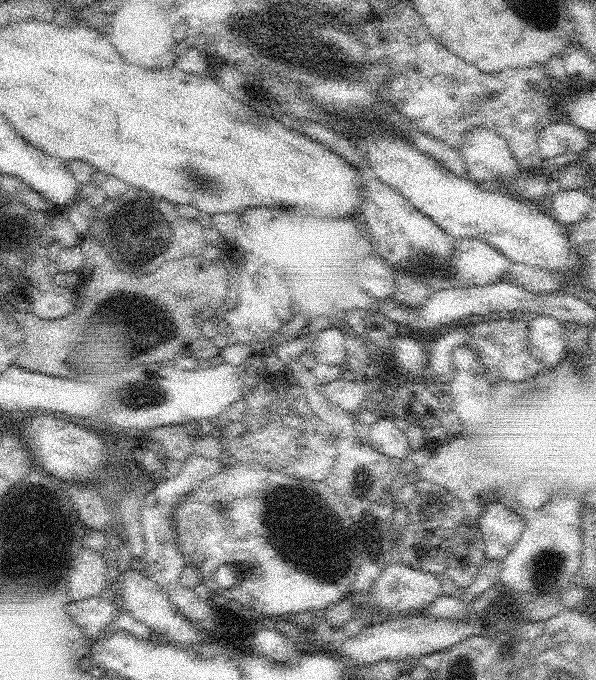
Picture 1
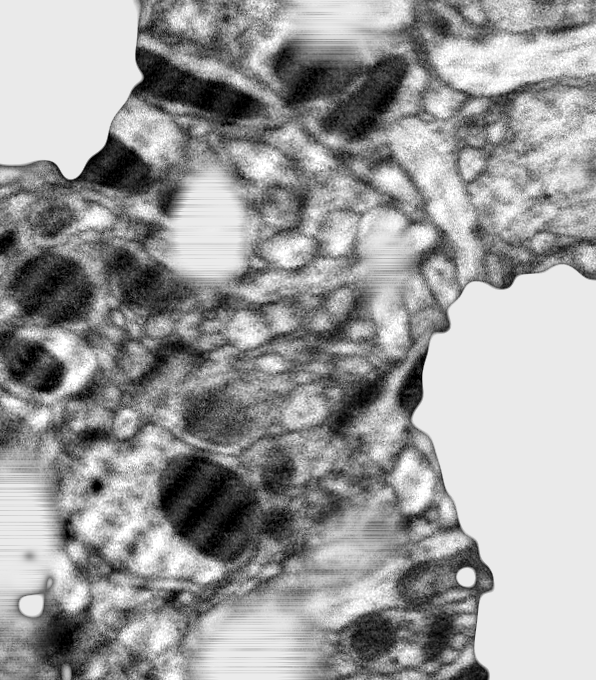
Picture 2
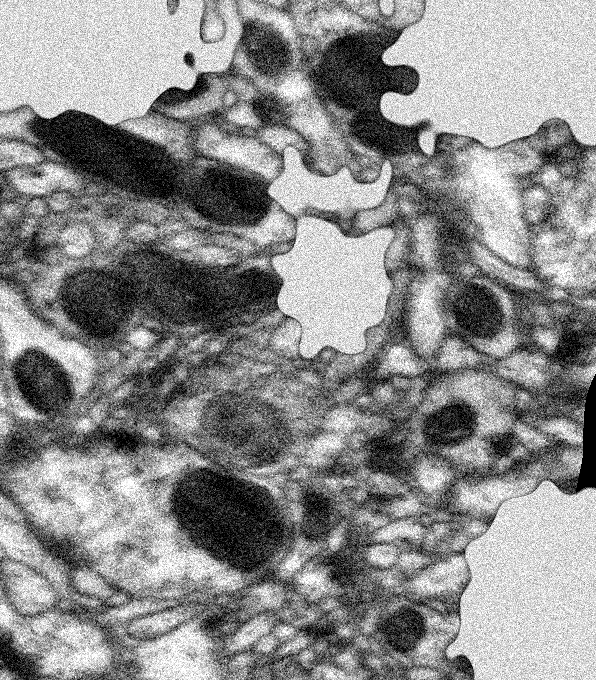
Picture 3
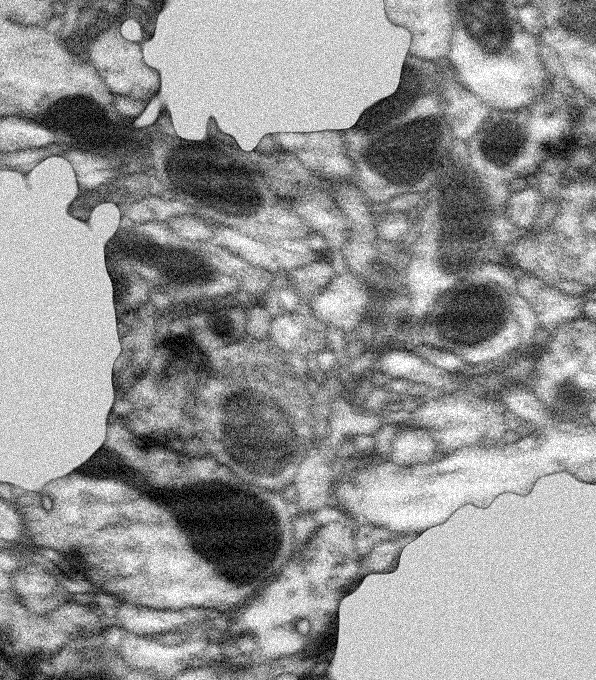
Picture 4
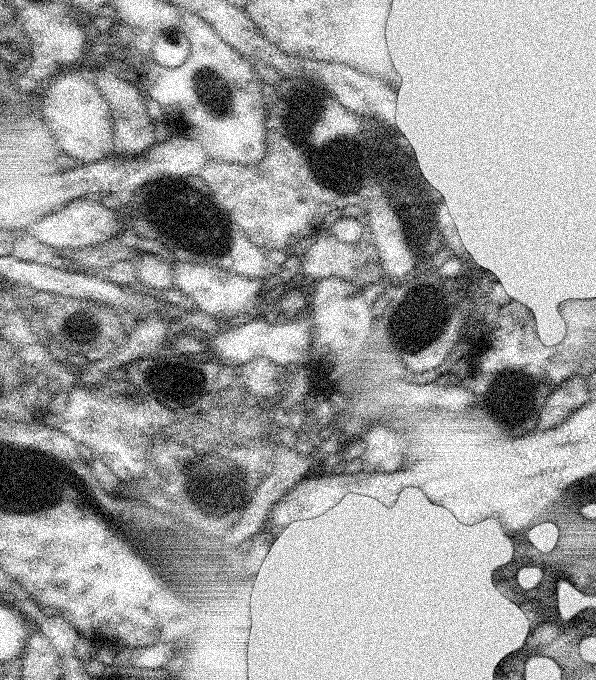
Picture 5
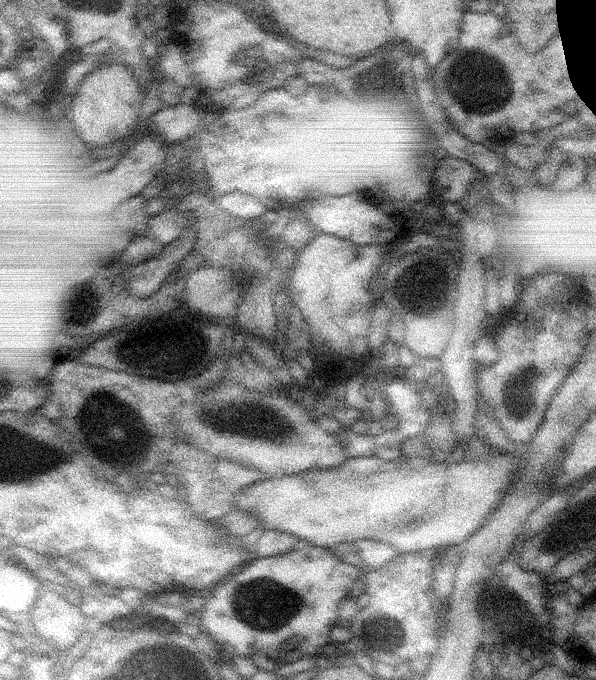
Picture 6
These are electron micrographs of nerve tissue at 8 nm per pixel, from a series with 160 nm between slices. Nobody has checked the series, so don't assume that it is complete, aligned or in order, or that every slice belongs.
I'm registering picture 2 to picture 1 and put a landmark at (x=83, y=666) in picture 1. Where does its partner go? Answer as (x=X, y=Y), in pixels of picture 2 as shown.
(x=18, y=659)

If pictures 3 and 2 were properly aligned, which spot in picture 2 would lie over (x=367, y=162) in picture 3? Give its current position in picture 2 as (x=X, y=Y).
(x=330, y=164)

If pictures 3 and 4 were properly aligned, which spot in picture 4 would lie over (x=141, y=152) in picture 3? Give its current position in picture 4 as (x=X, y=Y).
(x=135, y=137)

